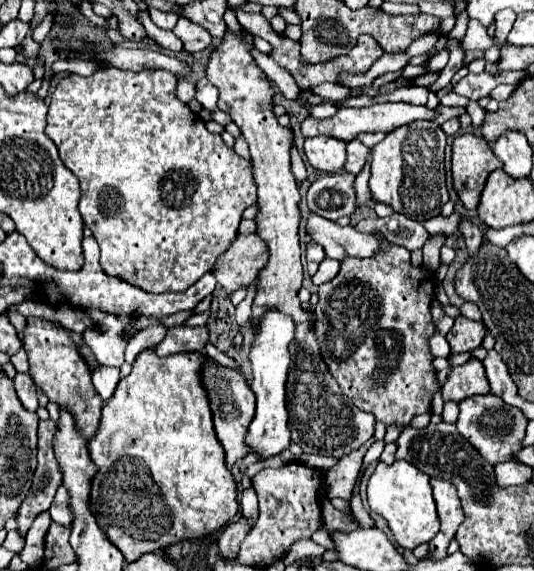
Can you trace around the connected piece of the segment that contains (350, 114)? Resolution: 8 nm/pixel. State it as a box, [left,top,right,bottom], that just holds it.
[301,103,439,141]

